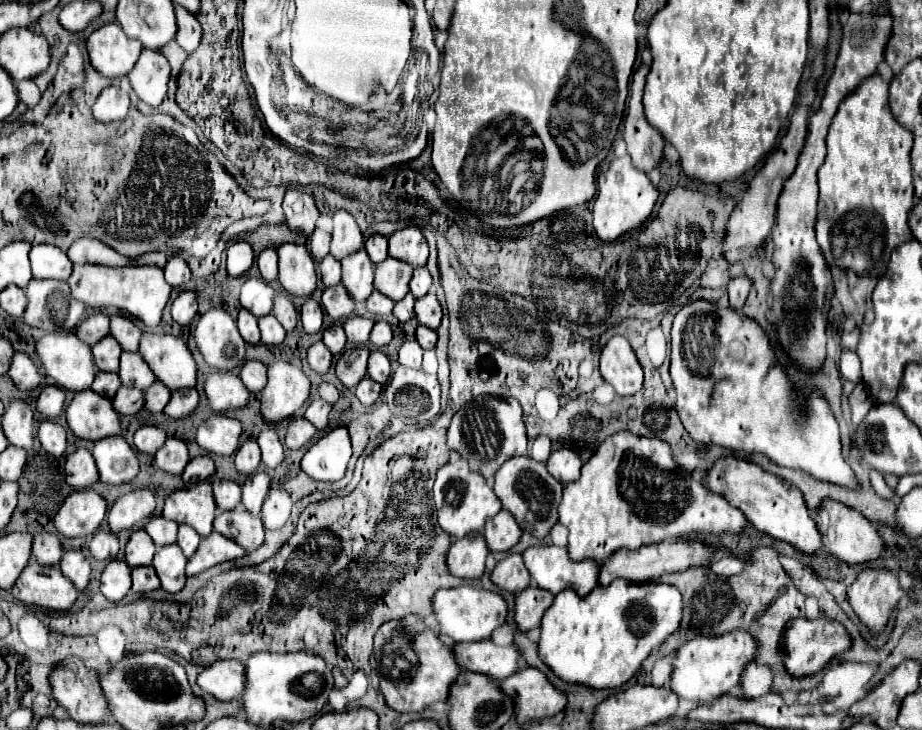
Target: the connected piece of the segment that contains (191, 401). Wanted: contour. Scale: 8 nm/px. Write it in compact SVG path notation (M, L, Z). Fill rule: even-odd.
M179 388L165 406L165 414L171 418L185 418L199 406L199 392L195 388Z

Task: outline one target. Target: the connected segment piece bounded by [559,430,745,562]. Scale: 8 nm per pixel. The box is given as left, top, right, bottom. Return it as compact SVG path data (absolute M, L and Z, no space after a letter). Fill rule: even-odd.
M621 430L609 436L583 464L579 480L565 486L565 494L559 506L559 522L569 528L569 554L573 560L593 558L597 562L607 560L615 550L639 548L649 542L687 538L697 532L721 534L741 532L745 516L733 508L721 494L711 492L703 480L693 480L691 472L679 468L673 460L671 444L661 438L647 438L631 430Z

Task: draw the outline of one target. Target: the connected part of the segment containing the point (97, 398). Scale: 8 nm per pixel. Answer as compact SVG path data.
M91 388L75 394L65 410L69 428L85 440L101 440L121 432L121 416L113 408L113 400L93 392Z

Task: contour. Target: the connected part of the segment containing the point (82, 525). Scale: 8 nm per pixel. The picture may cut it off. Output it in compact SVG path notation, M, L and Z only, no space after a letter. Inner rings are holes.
M75 490L71 492L53 522L61 536L77 538L93 534L107 514L107 500L95 490Z

